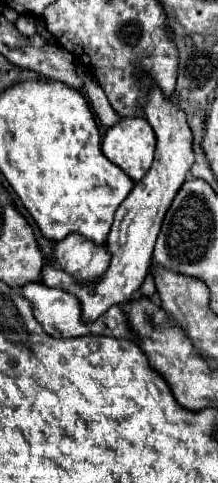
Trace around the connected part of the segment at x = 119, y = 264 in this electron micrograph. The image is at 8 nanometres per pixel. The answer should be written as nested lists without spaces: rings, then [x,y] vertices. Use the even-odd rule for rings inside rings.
[[[156,86],[148,88],[148,102],[142,108],[142,116],[154,128],[154,134],[158,140],[156,156],[154,156],[154,164],[148,170],[148,174],[140,182],[134,184],[130,196],[124,198],[124,202],[118,206],[116,214],[114,214],[112,230],[108,234],[108,248],[110,248],[112,260],[110,260],[106,274],[100,280],[84,282],[84,286],[82,286],[82,282],[74,280],[74,276],[64,274],[58,268],[46,266],[42,270],[42,284],[58,286],[58,288],[64,288],[78,296],[78,300],[82,302],[84,320],[96,320],[110,306],[128,302],[132,298],[132,294],[142,286],[142,282],[152,266],[152,250],[154,250],[164,214],[170,208],[176,192],[184,184],[184,180],[194,164],[192,134],[186,124],[186,116],[182,114],[182,110],[178,110],[178,106],[172,100],[164,98]]]

